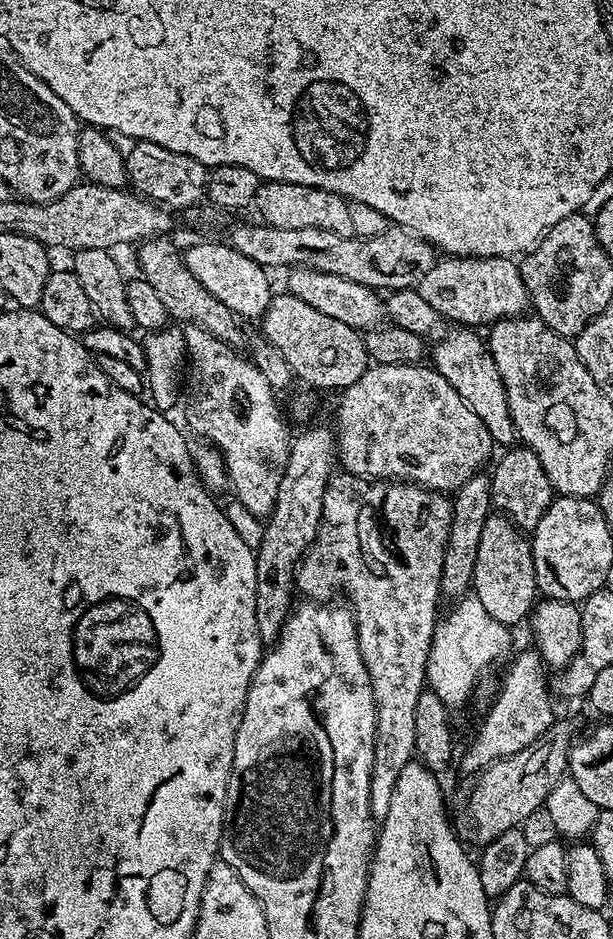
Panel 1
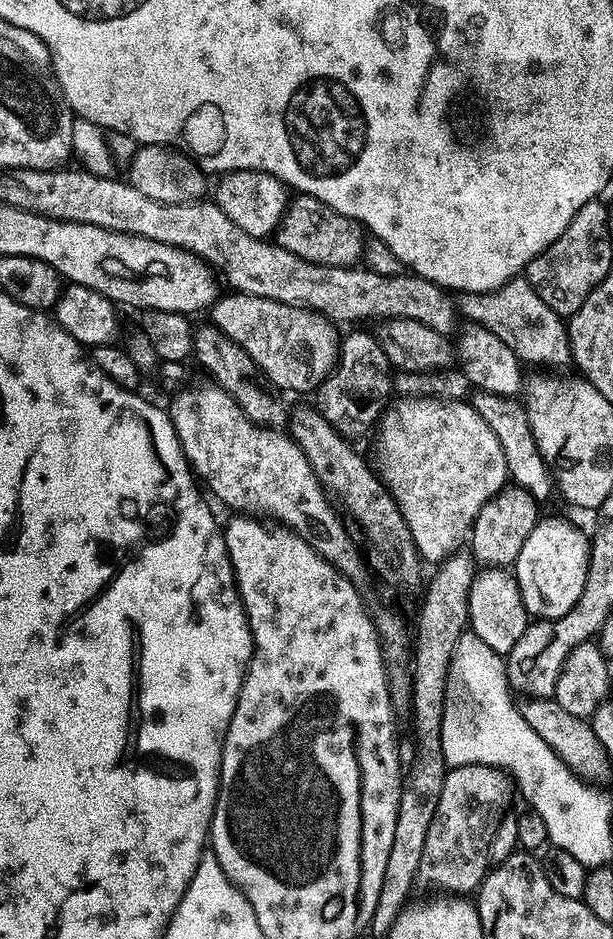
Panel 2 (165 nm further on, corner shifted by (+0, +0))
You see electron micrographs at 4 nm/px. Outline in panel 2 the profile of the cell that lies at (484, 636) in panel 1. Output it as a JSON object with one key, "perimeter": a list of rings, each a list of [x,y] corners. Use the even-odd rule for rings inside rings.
{"perimeter":[[[465,630],[460,636],[448,671],[442,754],[445,765],[453,768],[490,764],[493,768],[507,770],[516,784],[524,780],[524,787],[519,791],[526,800],[532,796],[532,788],[536,788],[536,772],[540,772],[540,776],[560,776],[560,784],[564,784],[564,776],[571,771],[526,722],[519,707],[515,703],[512,705],[509,669],[504,668],[504,660],[501,653],[490,650],[475,632]]]}

